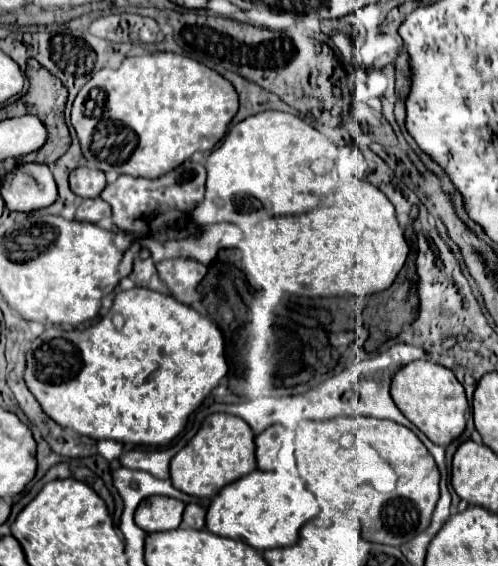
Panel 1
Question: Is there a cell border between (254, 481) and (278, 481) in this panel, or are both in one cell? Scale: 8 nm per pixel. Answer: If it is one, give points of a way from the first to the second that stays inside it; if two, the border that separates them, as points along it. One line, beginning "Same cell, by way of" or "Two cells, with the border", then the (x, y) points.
Same cell, by way of (266, 480)

